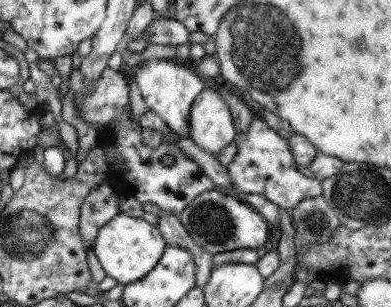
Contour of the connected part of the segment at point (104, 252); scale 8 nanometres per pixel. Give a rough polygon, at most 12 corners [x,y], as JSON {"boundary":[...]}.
{"boundary":[[118,213],[90,249],[124,287],[159,264],[167,241],[156,225]]}

